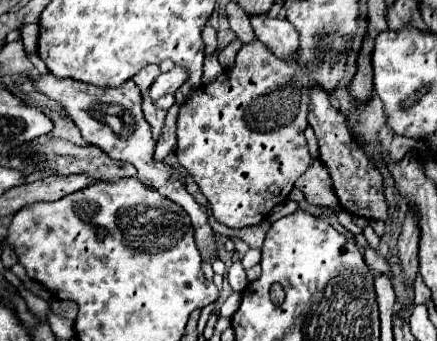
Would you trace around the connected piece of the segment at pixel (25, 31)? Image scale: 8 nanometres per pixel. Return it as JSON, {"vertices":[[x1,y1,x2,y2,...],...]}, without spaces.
{"vertices":[[23,26,21,28,21,38,23,38,23,48,27,54,37,54,37,34,39,34,39,26]]}

